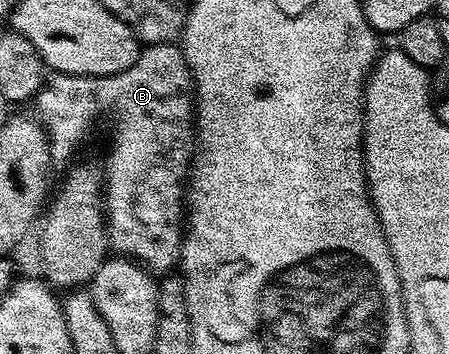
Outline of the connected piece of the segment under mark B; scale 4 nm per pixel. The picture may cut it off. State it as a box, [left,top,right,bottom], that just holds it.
[33,43,195,273]

